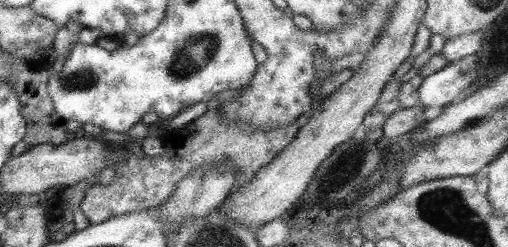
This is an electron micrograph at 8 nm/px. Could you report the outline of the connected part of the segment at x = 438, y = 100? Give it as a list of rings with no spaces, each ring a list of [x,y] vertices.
[[[476,54],[449,62],[438,72],[423,77],[417,88],[419,107],[446,107],[457,100],[458,94],[471,89],[476,80],[478,59]]]

